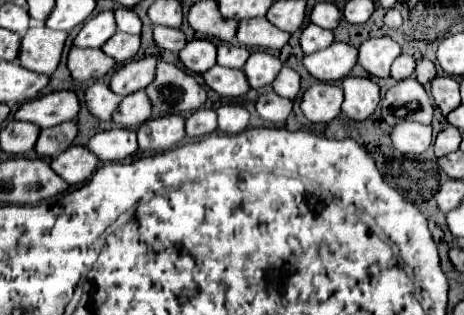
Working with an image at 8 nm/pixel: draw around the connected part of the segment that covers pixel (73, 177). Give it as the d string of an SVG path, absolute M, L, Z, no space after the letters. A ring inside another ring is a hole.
M72 145L66 151L62 151L58 157L54 157L50 165L68 185L78 185L96 171L100 159L88 147Z

